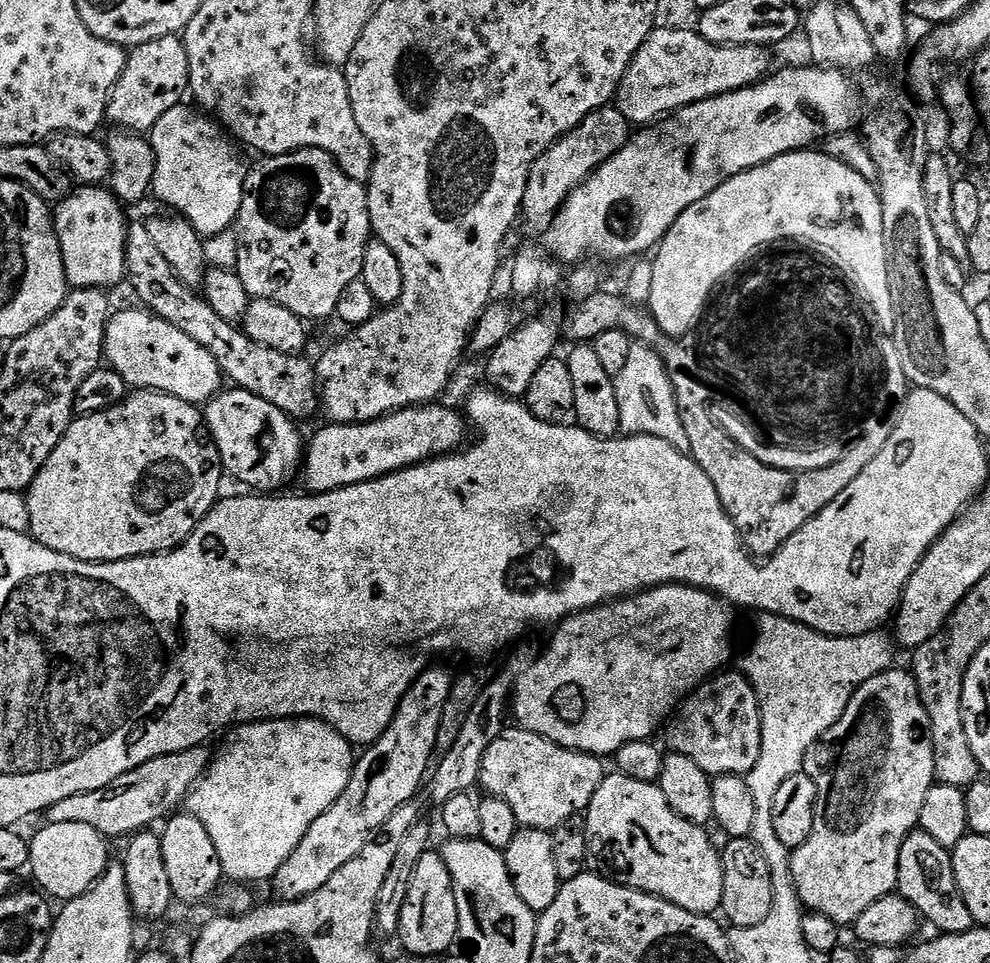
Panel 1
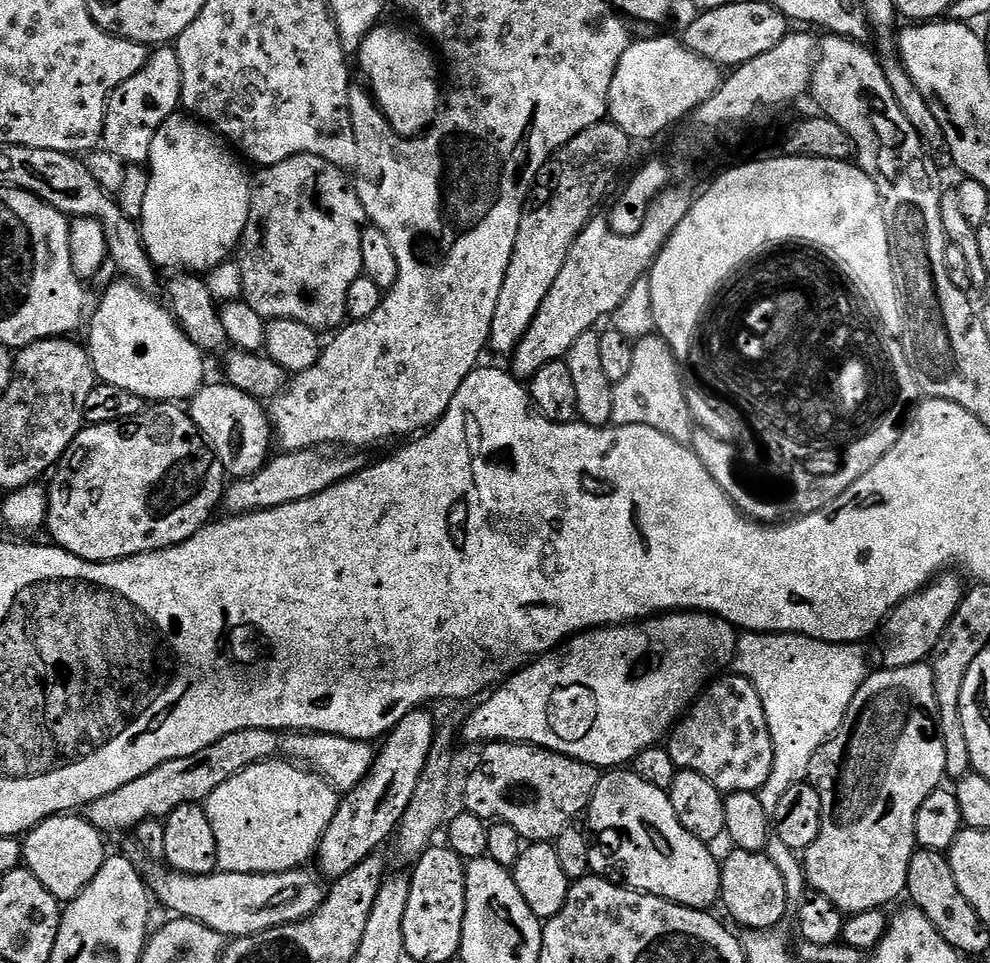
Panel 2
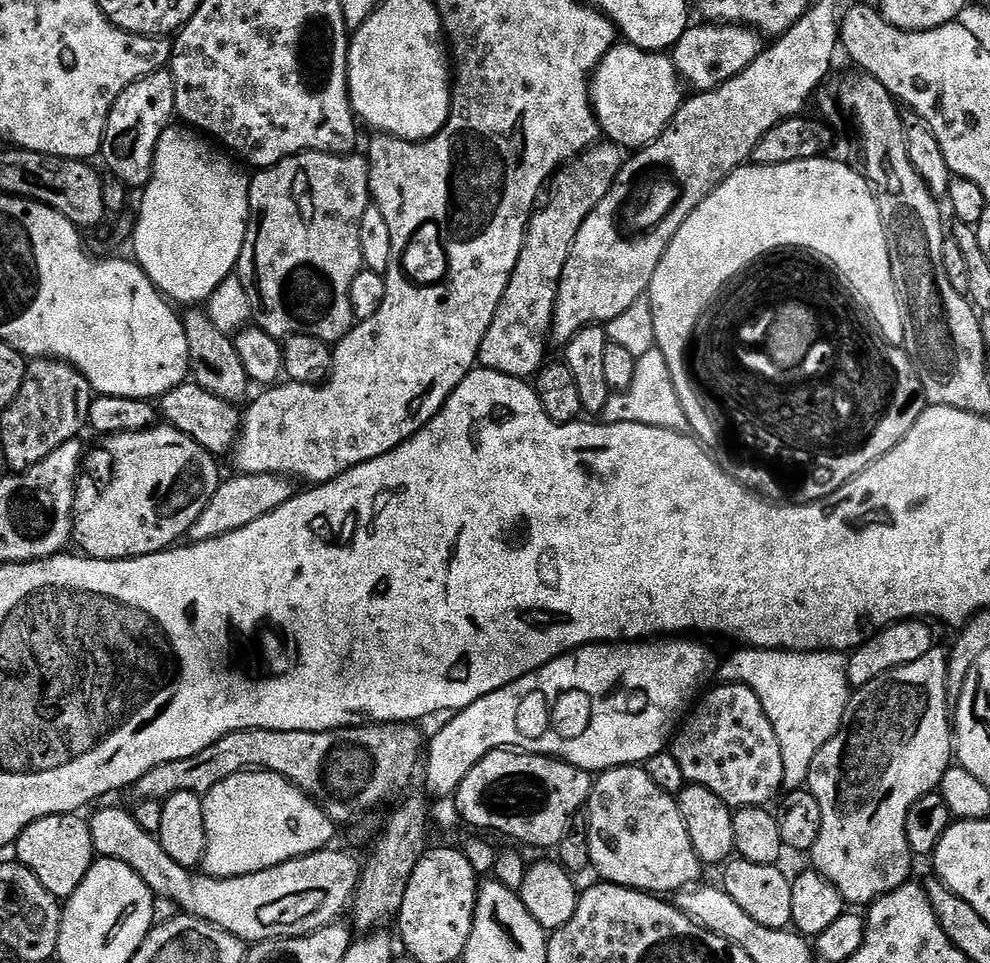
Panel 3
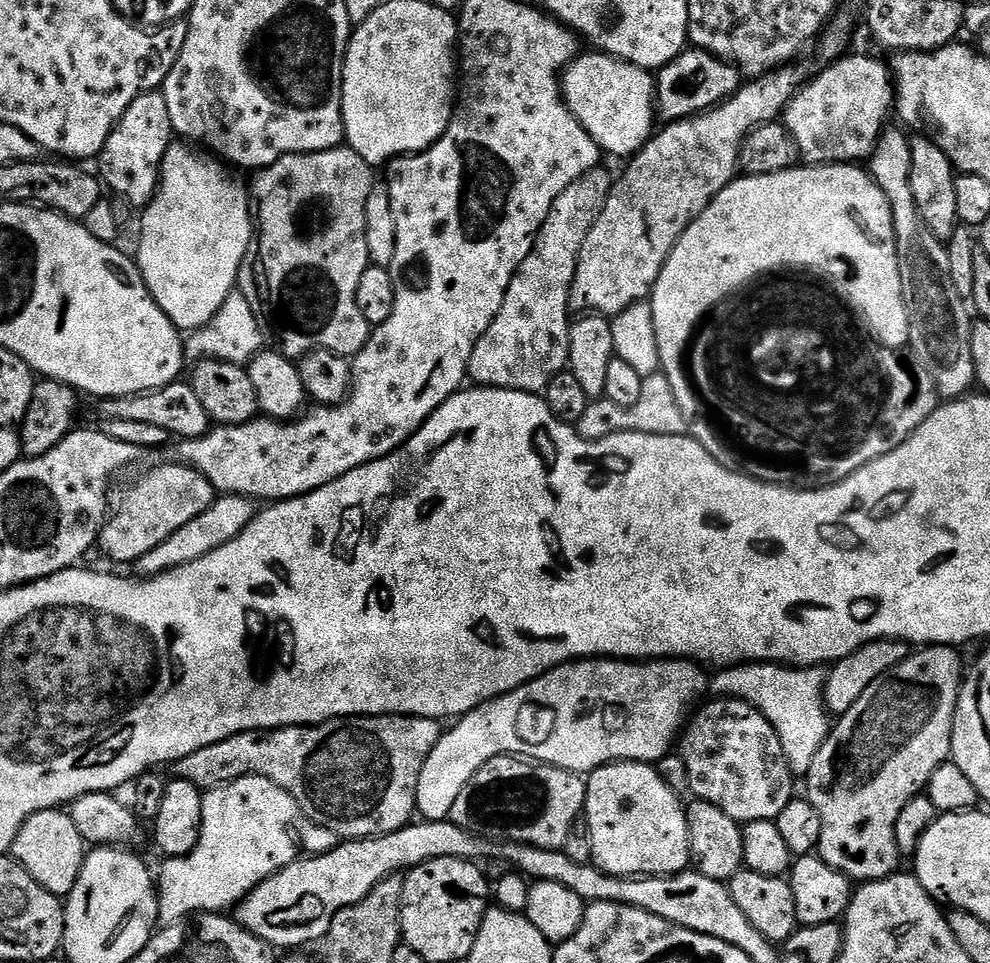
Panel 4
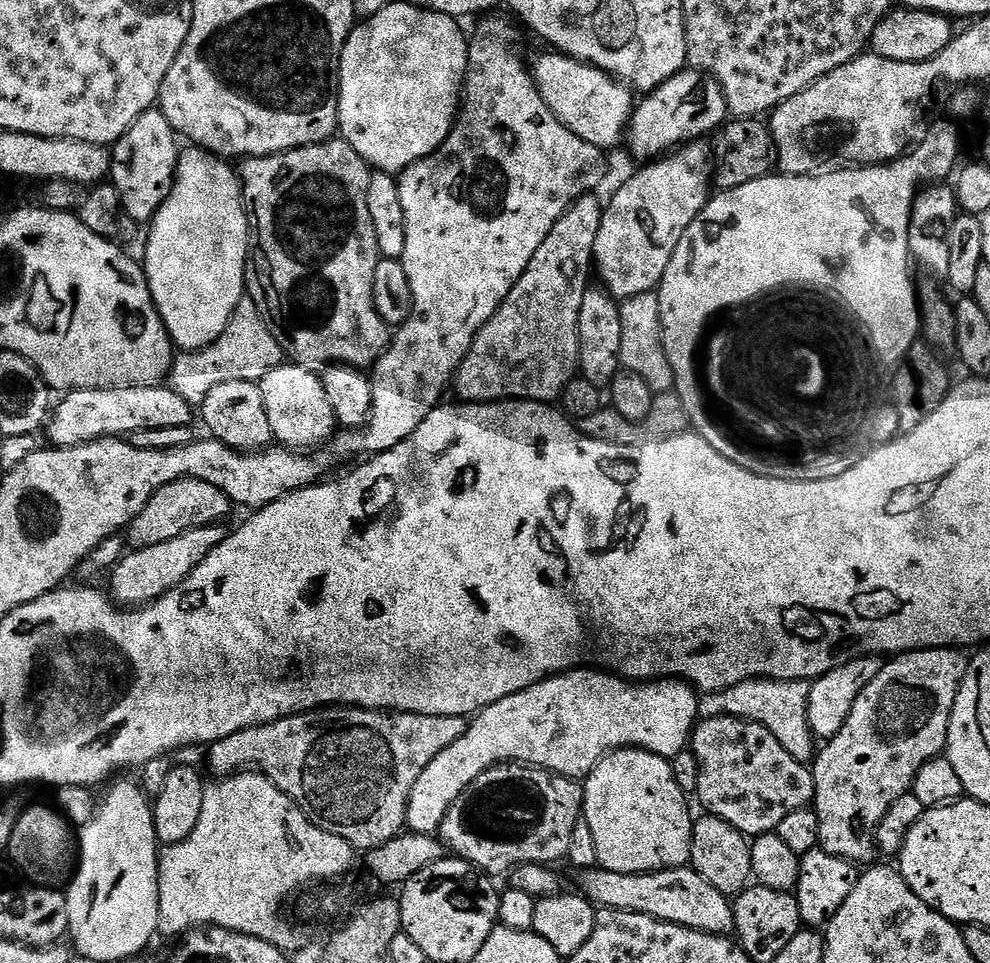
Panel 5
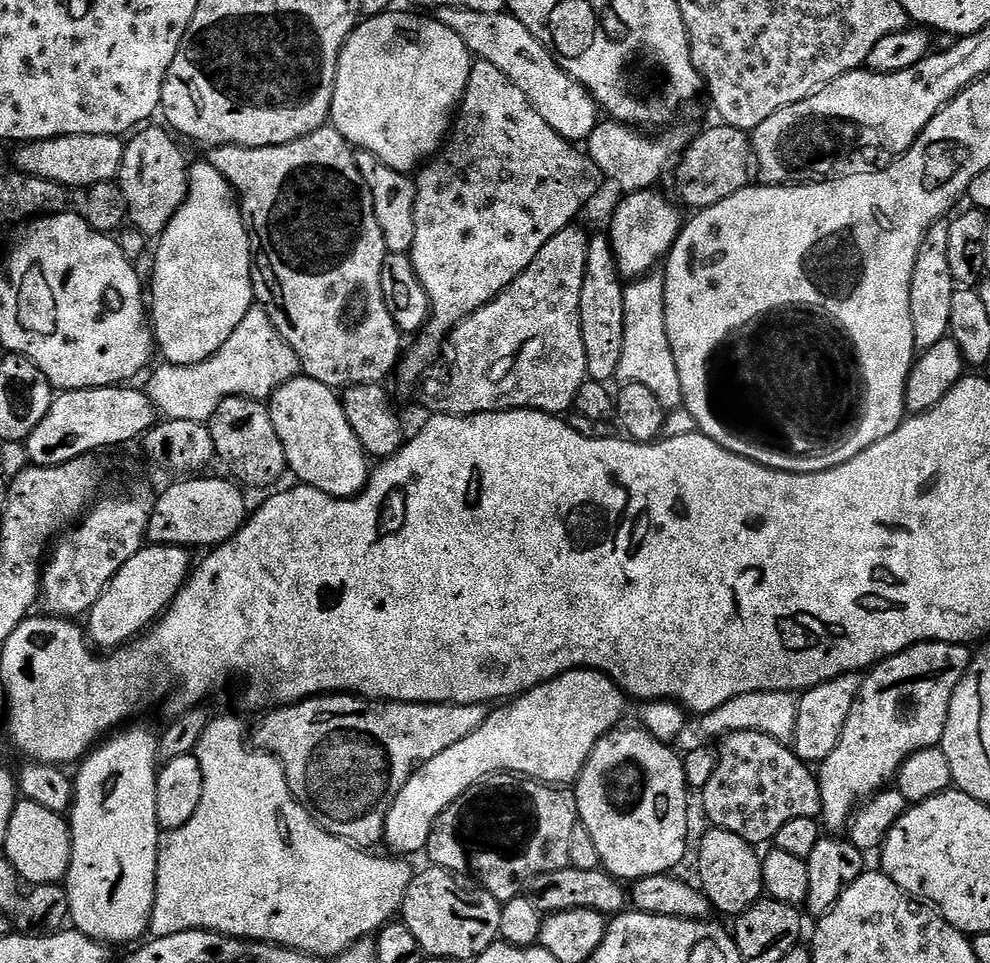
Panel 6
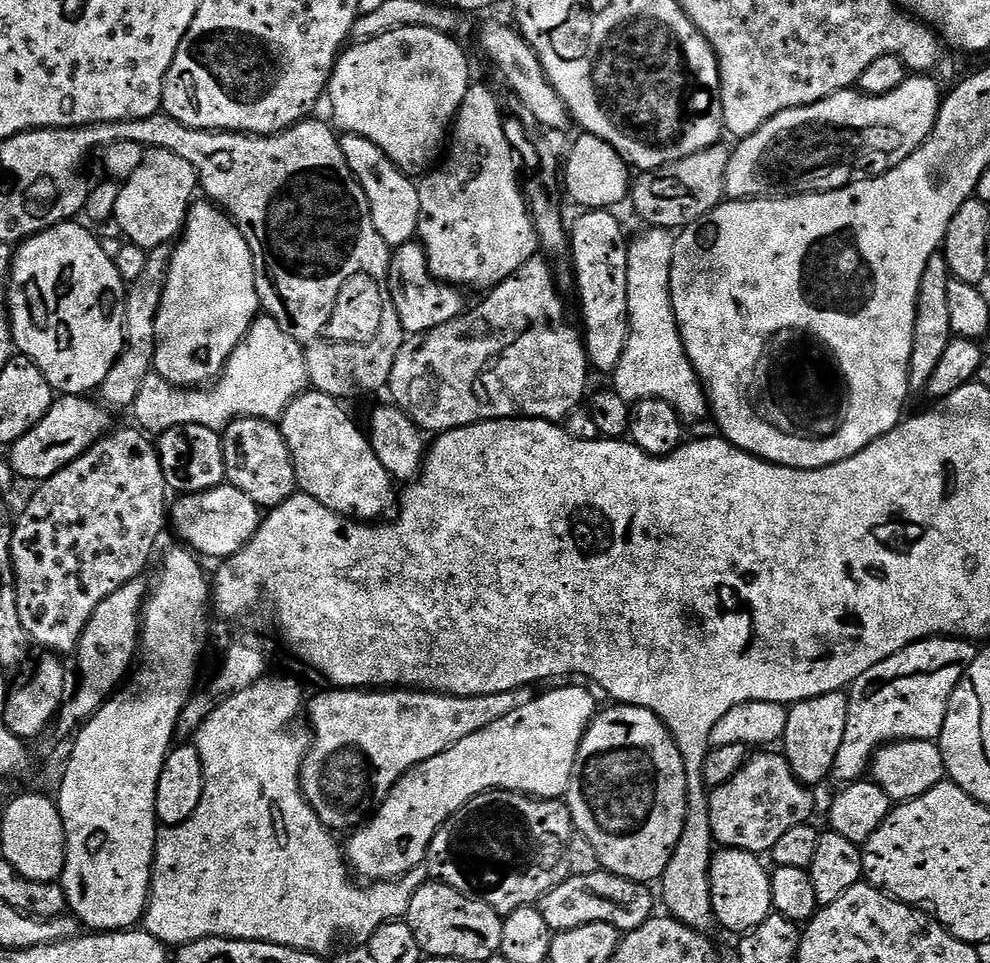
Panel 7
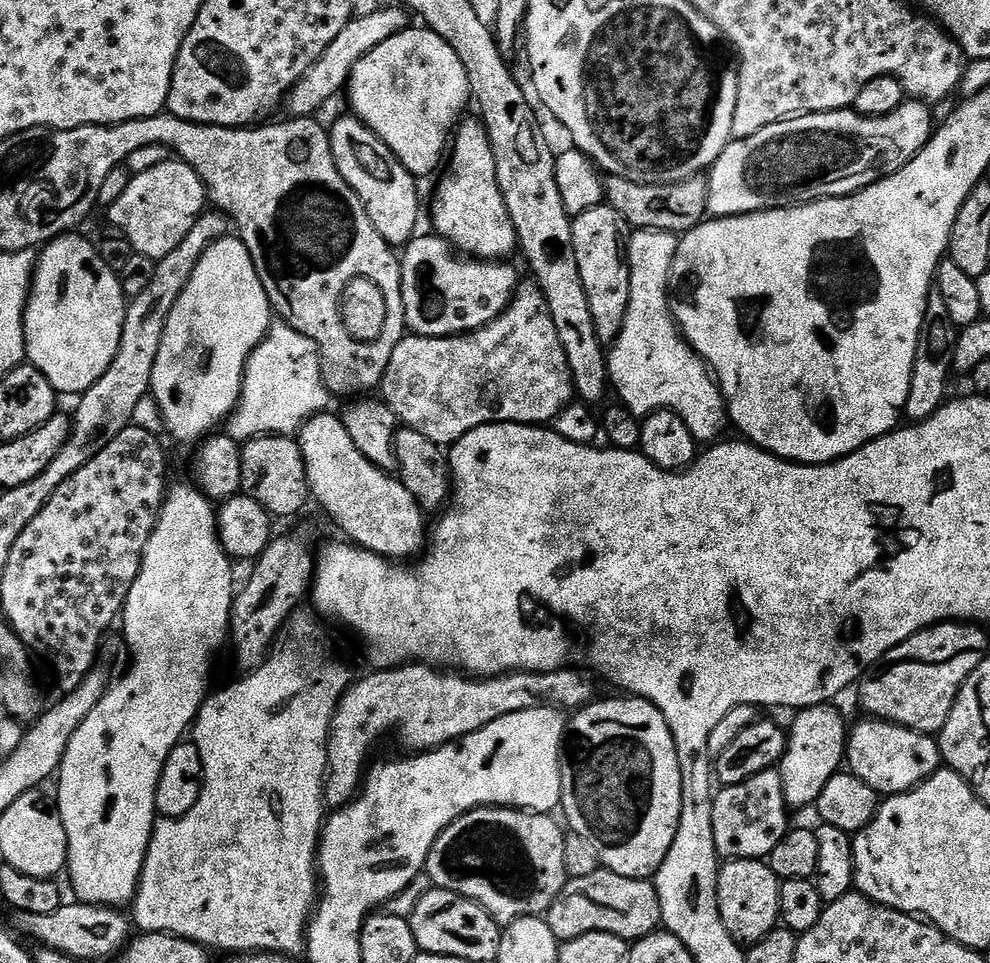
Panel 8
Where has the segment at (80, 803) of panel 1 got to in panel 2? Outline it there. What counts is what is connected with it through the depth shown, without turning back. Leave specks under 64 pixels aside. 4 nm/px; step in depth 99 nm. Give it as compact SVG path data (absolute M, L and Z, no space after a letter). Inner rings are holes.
M271 728L234 730L234 734L218 738L214 746L206 746L206 750L198 750L198 754L162 762L162 766L154 766L150 774L142 774L142 778L134 778L134 782L126 782L126 786L118 786L118 790L83 805L82 815L105 834L124 832L127 828L128 831L135 830L147 820L168 817L174 810L178 810L178 806L207 801L208 796L214 794L222 782L234 778L234 774L246 770L252 764L276 757L307 766L320 779L328 781L337 793L347 794L364 780L376 760L376 752L367 740L291 730L274 732Z

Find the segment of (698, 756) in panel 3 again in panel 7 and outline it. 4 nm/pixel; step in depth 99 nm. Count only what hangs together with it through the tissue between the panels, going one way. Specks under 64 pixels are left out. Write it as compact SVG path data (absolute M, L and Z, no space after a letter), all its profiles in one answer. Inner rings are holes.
M760 750L722 786L708 794L712 839L720 848L737 848L743 852L771 853L786 830L809 823L816 804L807 787L792 772L790 762L779 751Z

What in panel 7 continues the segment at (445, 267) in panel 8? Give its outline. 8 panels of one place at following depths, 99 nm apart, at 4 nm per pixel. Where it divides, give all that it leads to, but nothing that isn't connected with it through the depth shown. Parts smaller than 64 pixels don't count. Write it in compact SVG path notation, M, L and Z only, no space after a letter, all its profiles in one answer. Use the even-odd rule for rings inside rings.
M419 242L403 244L394 249L388 267L388 286L390 296L394 300L394 310L398 310L398 318L408 334L423 334L441 328L446 326L446 322L463 316L466 311L465 293L434 278L424 253L424 245Z

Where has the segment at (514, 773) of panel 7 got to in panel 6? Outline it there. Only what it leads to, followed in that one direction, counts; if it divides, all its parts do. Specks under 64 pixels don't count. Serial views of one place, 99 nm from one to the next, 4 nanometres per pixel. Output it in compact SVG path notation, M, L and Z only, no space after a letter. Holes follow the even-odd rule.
M576 668L501 703L497 712L496 709L489 711L488 717L482 722L482 726L478 726L478 730L474 730L474 734L462 738L462 742L450 746L450 750L442 750L442 754L430 758L430 762L420 765L413 772L390 806L383 843L388 844L390 851L397 852L392 854L400 858L412 858L408 856L414 855L415 852L423 853L428 847L428 839L438 817L457 798L466 794L470 786L488 776L515 774L538 780L541 784L571 785L583 770L584 763L588 761L588 755L594 750L596 743L623 721L620 719L624 716L624 703L626 697L620 688L603 672L594 672L591 668Z

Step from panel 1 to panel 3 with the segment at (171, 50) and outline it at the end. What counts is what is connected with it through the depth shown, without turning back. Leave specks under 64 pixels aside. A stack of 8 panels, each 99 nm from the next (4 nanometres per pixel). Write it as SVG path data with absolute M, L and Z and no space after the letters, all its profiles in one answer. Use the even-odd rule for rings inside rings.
M161 70L134 82L116 99L104 131L102 161L111 175L132 190L143 189L152 176L152 167L162 134L176 116L176 91L171 71Z

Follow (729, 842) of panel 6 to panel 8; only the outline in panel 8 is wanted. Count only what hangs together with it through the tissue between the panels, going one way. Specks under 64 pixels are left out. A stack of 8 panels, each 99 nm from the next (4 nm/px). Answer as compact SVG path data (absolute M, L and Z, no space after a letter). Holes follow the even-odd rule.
M729 860L721 863L718 874L718 914L722 918L722 926L741 946L751 946L758 943L766 934L781 923L780 918L780 885L782 881L774 874L764 860Z

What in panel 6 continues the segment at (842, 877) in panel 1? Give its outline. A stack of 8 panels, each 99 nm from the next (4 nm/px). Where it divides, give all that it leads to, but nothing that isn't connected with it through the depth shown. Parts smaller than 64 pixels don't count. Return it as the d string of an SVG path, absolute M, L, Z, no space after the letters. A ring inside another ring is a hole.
M946 642L915 644L912 648L902 650L902 654L886 658L861 679L858 698L850 710L850 718L846 718L842 738L838 746L834 746L834 754L830 754L830 758L826 758L818 768L818 779L822 790L822 810L819 819L827 831L828 828L832 831L829 833L843 833L856 809L865 800L869 800L878 792L883 792L895 781L906 758L910 758L918 750L935 748L939 745L946 730L946 718L950 702L954 698L954 690L958 682L962 682L973 655L973 649L967 644Z

